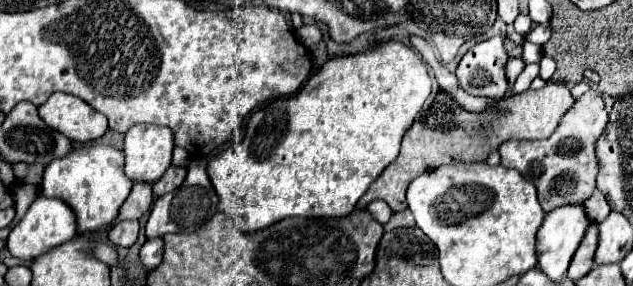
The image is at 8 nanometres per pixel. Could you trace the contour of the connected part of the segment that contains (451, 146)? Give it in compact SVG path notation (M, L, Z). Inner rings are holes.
M549 83L543 89L527 89L519 95L509 95L499 99L495 105L487 107L481 113L471 113L459 107L451 97L447 97L441 89L429 109L435 109L435 123L427 123L423 117L417 119L411 129L403 135L401 153L395 163L391 163L381 177L369 187L369 191L361 197L359 209L365 207L365 201L383 199L391 211L405 211L405 191L409 183L425 173L433 171L439 165L457 165L457 163L485 163L489 153L497 151L501 143L509 139L547 139L559 125L561 117L575 103L569 87L559 83Z

